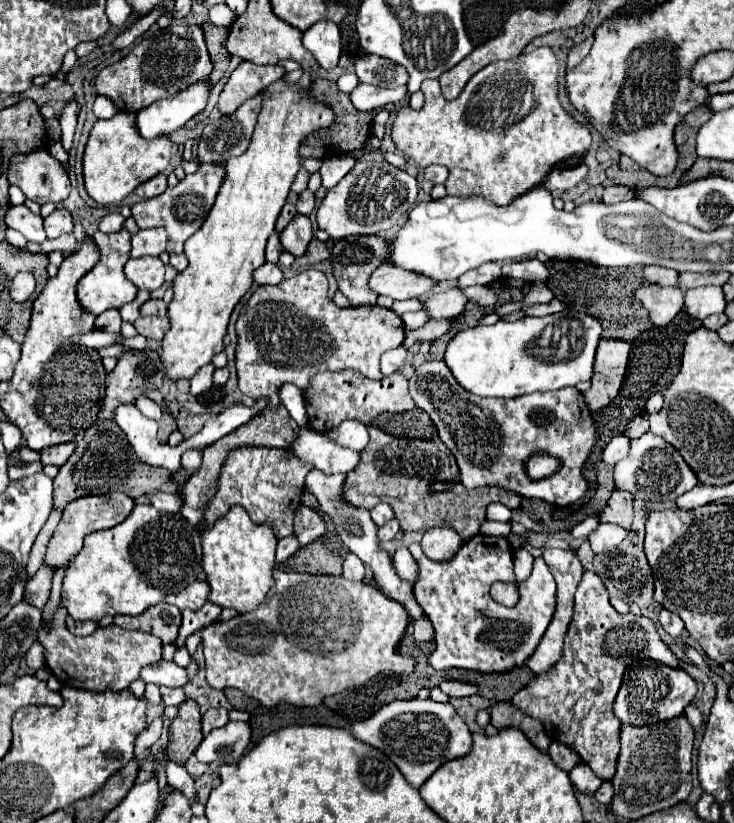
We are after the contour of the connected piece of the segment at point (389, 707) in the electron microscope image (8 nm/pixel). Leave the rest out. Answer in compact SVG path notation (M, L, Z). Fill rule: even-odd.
M431 698L393 700L371 718L355 722L351 726L351 732L361 742L367 742L391 756L407 782L415 788L419 788L441 764L453 758L461 758L471 750L471 732L463 718L455 712L451 704L439 704Z

